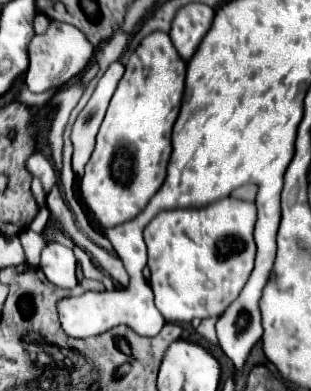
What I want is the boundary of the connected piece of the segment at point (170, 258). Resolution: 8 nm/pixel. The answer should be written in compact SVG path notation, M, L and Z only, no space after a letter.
M222 198L204 208L188 210L166 210L154 216L144 228L144 242L148 246L148 268L150 286L156 296L156 308L166 318L166 322L192 322L194 318L220 316L230 302L234 302L244 288L252 268L256 244L252 238L256 224L254 202L242 202L236 198Z

